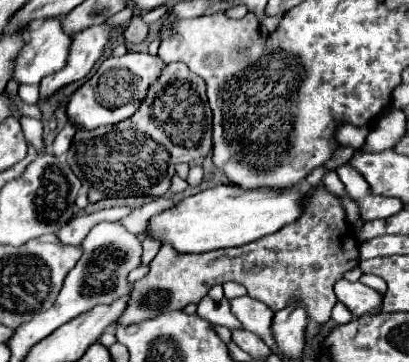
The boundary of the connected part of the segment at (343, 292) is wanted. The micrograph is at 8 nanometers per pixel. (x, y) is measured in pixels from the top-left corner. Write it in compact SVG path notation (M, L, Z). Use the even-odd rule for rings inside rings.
M340 279L334 285L334 293L336 293L338 301L344 303L350 309L350 313L356 317L370 313L382 305L382 293L362 285L360 281L350 283L346 279Z

